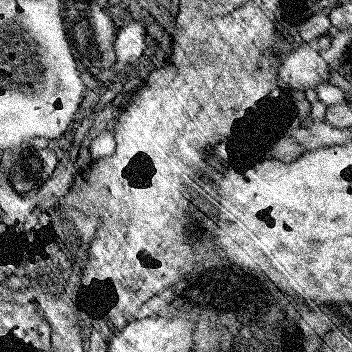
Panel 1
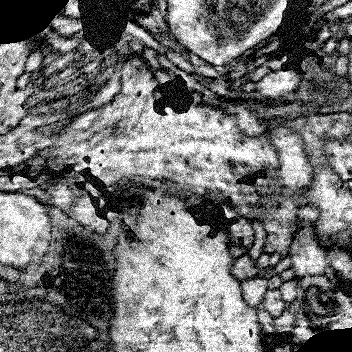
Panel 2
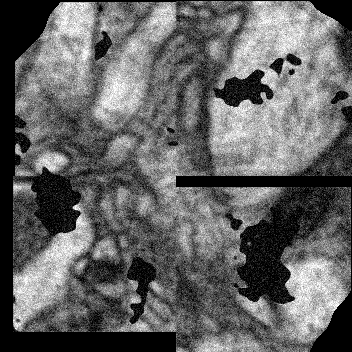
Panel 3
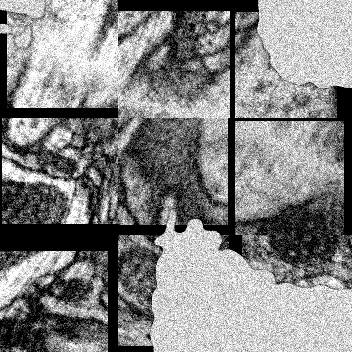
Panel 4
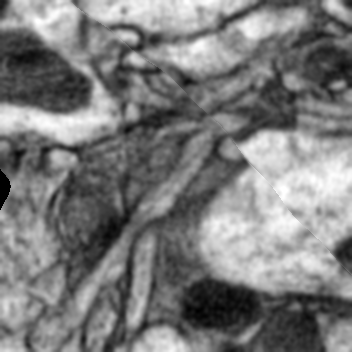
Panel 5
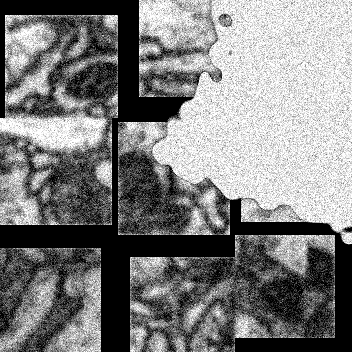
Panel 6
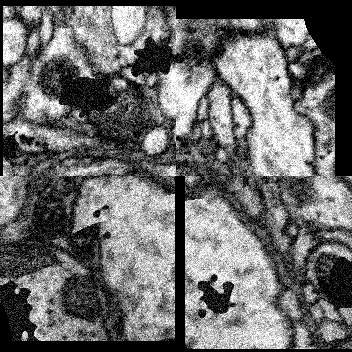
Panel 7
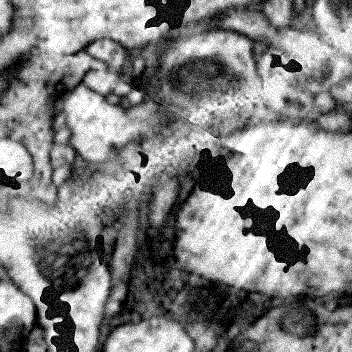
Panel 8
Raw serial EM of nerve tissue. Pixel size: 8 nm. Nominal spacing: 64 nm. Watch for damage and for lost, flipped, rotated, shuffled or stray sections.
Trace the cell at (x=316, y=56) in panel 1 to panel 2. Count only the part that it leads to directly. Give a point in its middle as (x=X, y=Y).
(x=308, y=259)

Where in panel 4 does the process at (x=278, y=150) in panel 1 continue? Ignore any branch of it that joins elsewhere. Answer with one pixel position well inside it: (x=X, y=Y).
(x=219, y=61)

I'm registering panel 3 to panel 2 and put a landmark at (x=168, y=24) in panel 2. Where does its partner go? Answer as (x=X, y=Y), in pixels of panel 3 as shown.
(x=92, y=247)

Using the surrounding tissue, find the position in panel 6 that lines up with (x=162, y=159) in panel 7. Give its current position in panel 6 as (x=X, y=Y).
(x=12, y=311)

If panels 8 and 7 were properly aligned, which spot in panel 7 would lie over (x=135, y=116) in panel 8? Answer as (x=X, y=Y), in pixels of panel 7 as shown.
(x=193, y=140)

